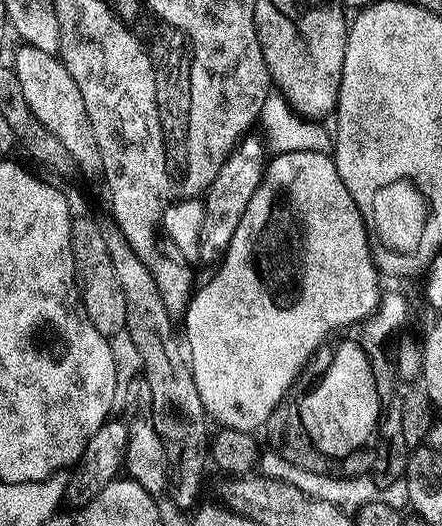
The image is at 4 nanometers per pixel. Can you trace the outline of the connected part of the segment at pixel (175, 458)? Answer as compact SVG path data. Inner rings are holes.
M117 227L110 228L103 229L103 238L113 259L113 269L118 271L118 277L123 283L121 291L125 291L127 308L125 337L131 340L131 345L143 364L142 380L149 387L153 427L157 427L161 447L165 447L167 456L169 494L171 493L177 508L194 510L200 504L203 468L209 465L207 411L201 403L201 395L197 395L197 383L193 383L190 364L185 360L184 354L182 357L175 350L175 341L171 338L173 314L165 307L153 275L148 271L146 263L131 250L131 244L124 239L121 230Z

